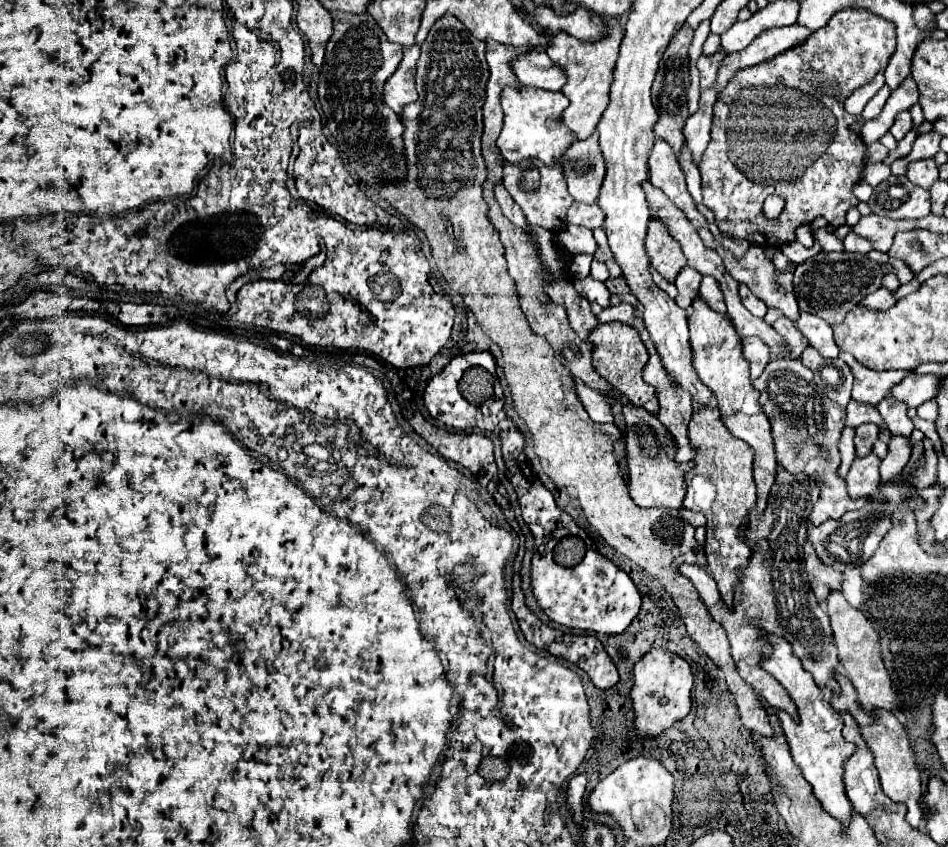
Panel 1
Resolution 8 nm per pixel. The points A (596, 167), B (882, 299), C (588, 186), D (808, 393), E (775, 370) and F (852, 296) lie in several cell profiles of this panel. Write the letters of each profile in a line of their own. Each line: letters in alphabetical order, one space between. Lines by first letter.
A C
B
D E
F

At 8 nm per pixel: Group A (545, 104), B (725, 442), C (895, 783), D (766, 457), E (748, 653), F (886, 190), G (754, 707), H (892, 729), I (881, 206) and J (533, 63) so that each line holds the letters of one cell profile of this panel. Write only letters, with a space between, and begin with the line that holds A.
A
B
C H
D
E
F I
G
J

